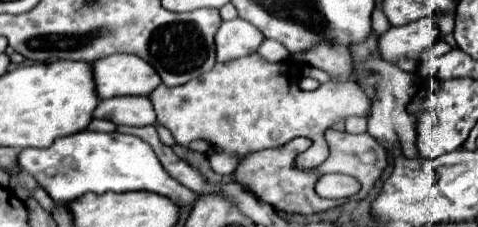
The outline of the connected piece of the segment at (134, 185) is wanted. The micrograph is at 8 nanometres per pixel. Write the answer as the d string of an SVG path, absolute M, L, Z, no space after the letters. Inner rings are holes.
M81 131L69 137L59 137L47 149L23 149L19 153L19 165L29 173L55 203L73 201L85 193L105 193L105 191L155 191L169 197L177 207L195 205L199 193L181 185L173 179L159 163L153 149L133 135L123 133L93 133ZM63 163L75 163L75 169Z

